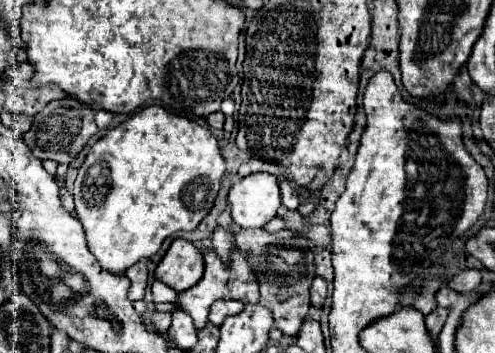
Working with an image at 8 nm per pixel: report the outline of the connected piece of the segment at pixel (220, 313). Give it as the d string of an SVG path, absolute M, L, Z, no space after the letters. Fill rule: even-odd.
M227 300L227 302L215 302L209 310L209 322L215 324L215 326L221 326L223 320L227 316L233 316L233 314L239 314L239 310L243 310L243 302L239 300Z

